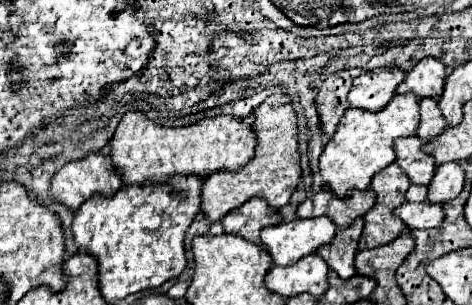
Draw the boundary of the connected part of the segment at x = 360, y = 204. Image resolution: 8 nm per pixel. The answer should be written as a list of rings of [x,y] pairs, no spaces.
[[[328,190],[306,198],[298,206],[298,218],[314,218],[314,216],[328,216],[338,228],[348,228],[354,218],[364,216],[376,202],[376,194],[372,190],[366,192],[352,192],[352,196],[338,198]]]

